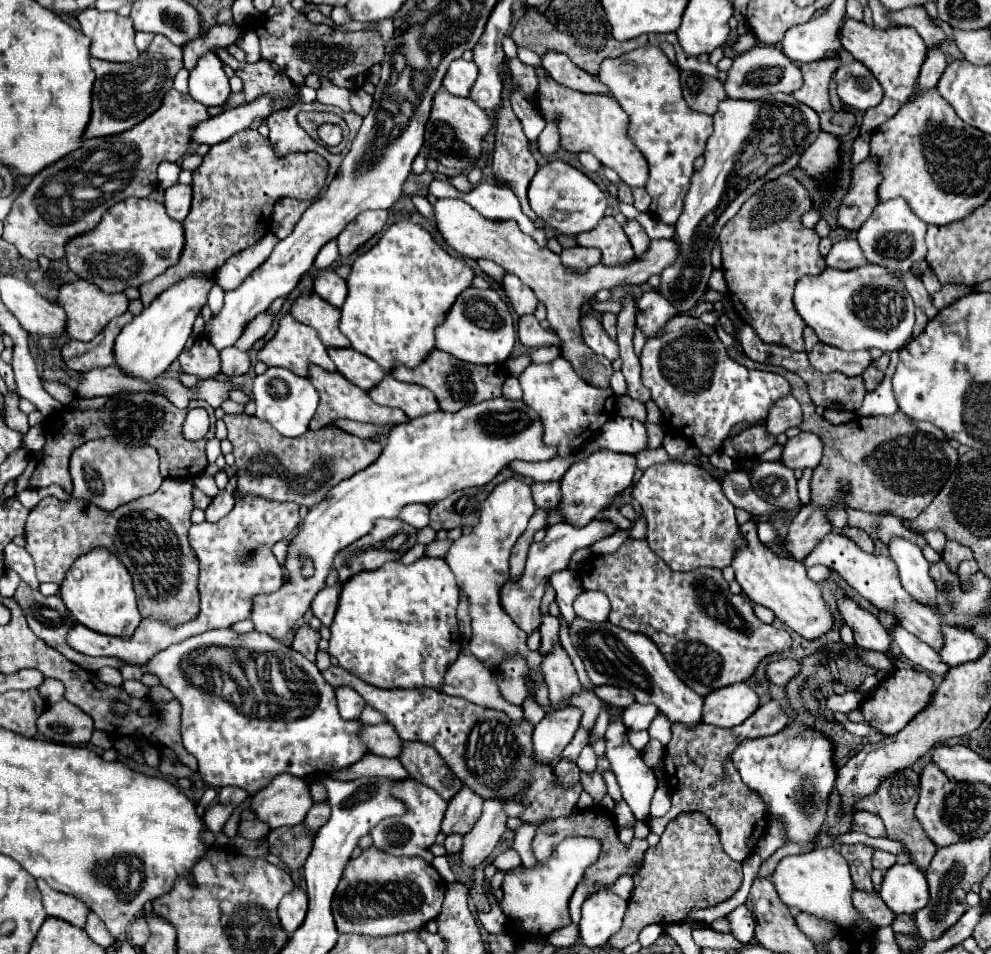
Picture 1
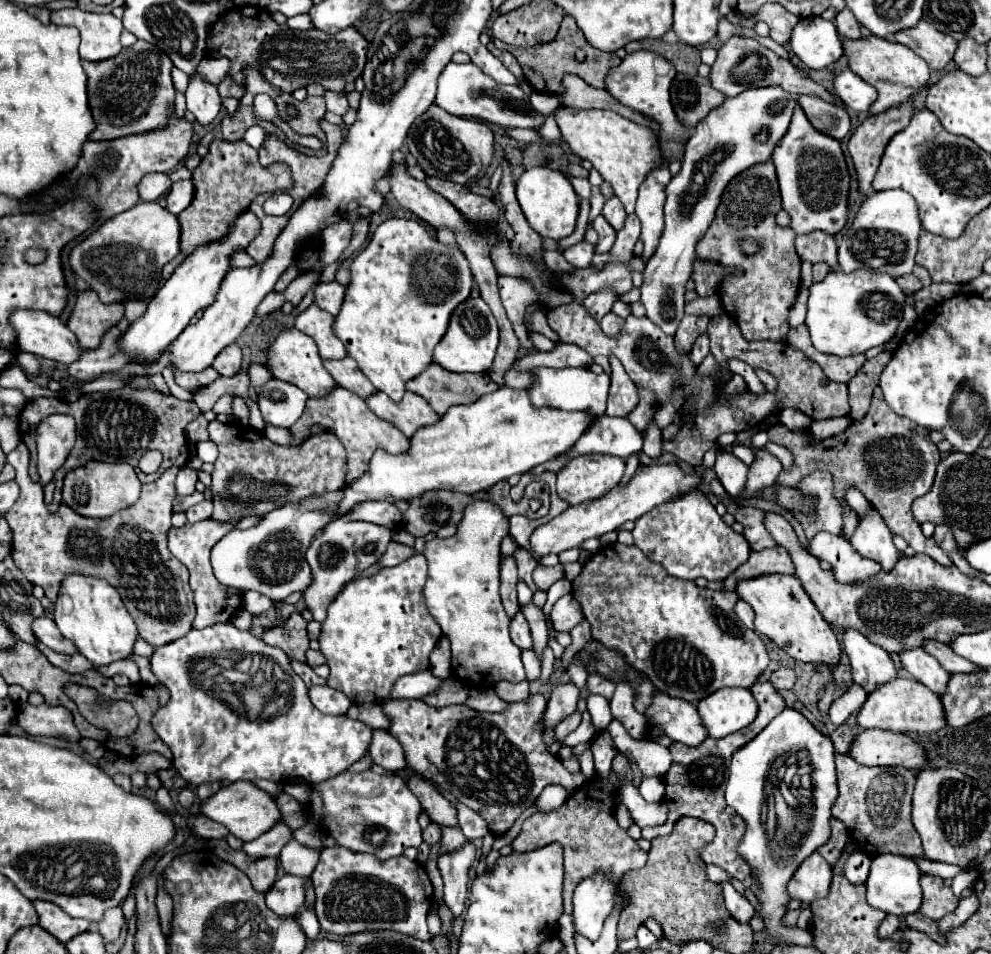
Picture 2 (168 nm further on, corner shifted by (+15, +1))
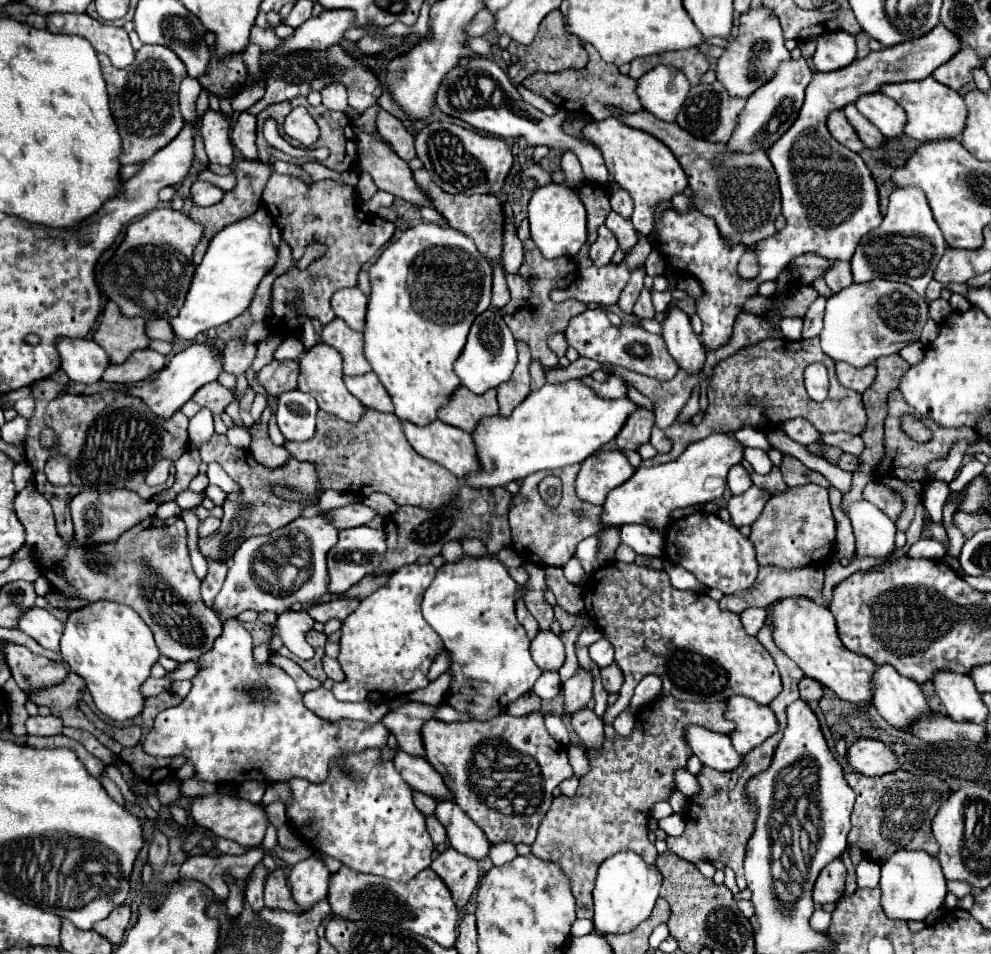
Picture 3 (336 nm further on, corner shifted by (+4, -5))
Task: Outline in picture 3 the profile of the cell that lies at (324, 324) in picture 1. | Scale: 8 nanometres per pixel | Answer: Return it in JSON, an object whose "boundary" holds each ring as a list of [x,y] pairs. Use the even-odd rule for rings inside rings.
{"boundary":[[[334,319],[322,329],[326,345],[340,351],[344,359],[344,375],[364,375],[372,367],[364,355],[364,335],[352,331],[342,319]]]}

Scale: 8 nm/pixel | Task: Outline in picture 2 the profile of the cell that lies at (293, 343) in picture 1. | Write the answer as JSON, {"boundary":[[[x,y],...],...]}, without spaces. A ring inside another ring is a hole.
{"boundary":[[[291,327],[291,329],[283,329],[275,341],[269,345],[267,353],[265,353],[265,365],[267,369],[273,373],[275,379],[281,379],[281,381],[287,381],[287,383],[293,383],[297,385],[299,389],[303,389],[309,397],[319,397],[319,395],[325,395],[329,393],[337,383],[333,381],[333,377],[325,371],[323,363],[321,363],[321,357],[317,353],[317,345],[315,341],[301,333],[299,329]]]}

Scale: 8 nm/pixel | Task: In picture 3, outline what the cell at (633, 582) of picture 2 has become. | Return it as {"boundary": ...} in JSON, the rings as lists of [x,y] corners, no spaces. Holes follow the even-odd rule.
{"boundary":[[[612,561],[592,573],[584,585],[586,615],[604,631],[608,641],[616,649],[616,663],[624,671],[624,685],[620,689],[618,701],[606,709],[604,723],[612,723],[614,717],[630,705],[636,683],[648,673],[656,673],[664,681],[664,693],[680,701],[726,701],[732,695],[746,695],[760,705],[770,705],[770,701],[780,695],[782,681],[780,673],[770,659],[768,651],[756,637],[746,635],[740,615],[720,611],[718,603],[704,593],[680,591],[672,587],[666,571],[656,571],[652,567],[636,563]]]}

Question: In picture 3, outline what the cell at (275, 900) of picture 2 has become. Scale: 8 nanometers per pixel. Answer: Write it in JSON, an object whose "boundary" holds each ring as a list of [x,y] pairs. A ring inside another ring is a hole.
{"boundary":[[[318,853],[296,863],[290,871],[290,887],[294,901],[302,909],[310,909],[316,901],[328,895],[330,871]]]}

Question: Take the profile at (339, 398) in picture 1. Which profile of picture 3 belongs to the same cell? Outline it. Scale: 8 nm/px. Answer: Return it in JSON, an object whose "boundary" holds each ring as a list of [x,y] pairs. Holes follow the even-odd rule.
{"boundary":[[[366,409],[358,425],[344,423],[336,415],[318,411],[316,433],[304,443],[286,441],[286,449],[298,461],[310,461],[318,469],[318,489],[336,489],[366,497],[370,493],[386,493],[396,505],[414,505],[420,509],[448,507],[456,499],[460,479],[434,461],[418,455],[406,441],[402,423],[392,413]]]}

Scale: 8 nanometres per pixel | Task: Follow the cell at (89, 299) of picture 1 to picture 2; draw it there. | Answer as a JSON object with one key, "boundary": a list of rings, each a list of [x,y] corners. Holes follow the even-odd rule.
{"boundary":[[[87,289],[79,291],[75,307],[67,319],[67,327],[75,333],[83,349],[95,349],[103,333],[123,317],[123,305],[105,305],[99,301],[97,293]]]}

